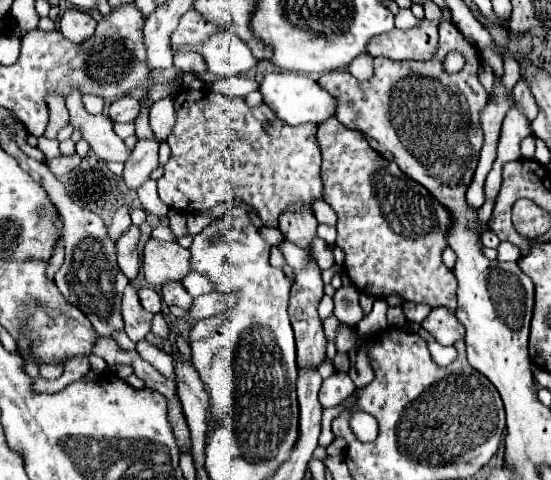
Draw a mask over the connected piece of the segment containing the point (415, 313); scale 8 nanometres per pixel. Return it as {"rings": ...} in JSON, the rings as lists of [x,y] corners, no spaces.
{"rings":[[[408,301],[402,305],[402,309],[404,309],[404,315],[410,323],[422,323],[426,319],[426,315],[430,313],[430,307],[414,305],[414,303],[408,303]]]}

